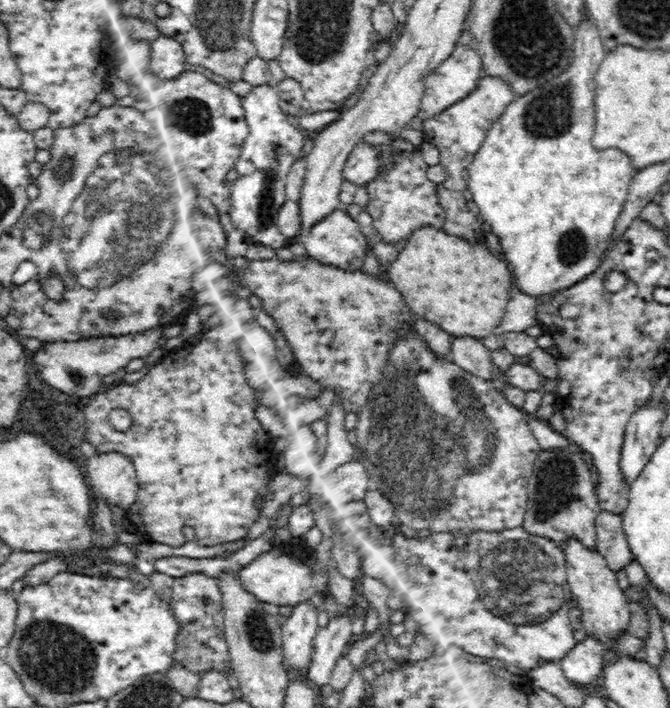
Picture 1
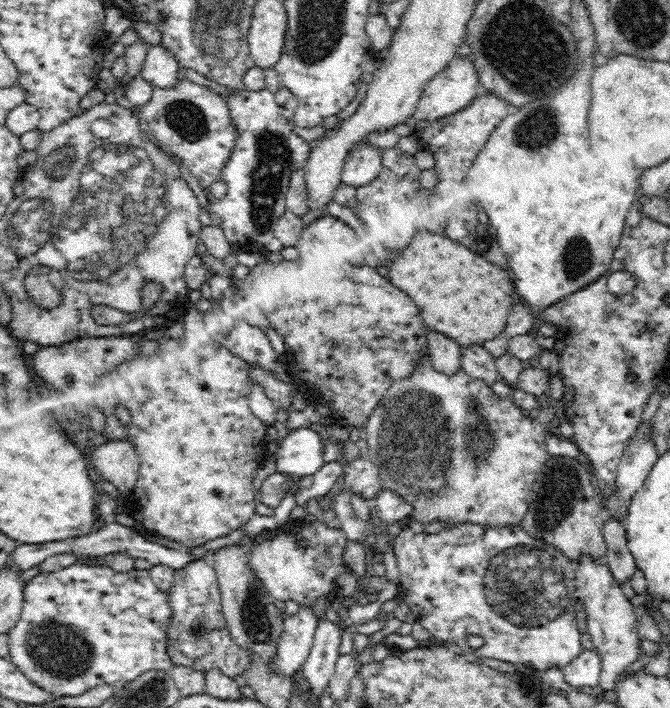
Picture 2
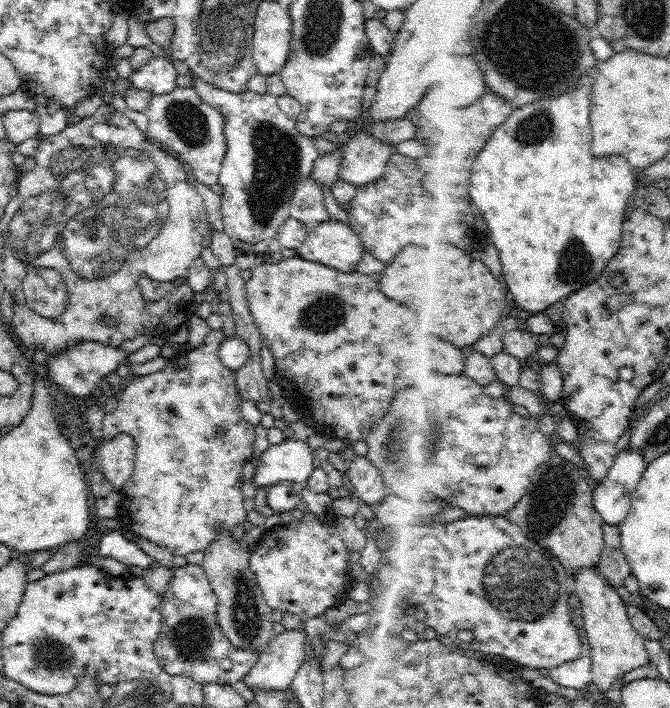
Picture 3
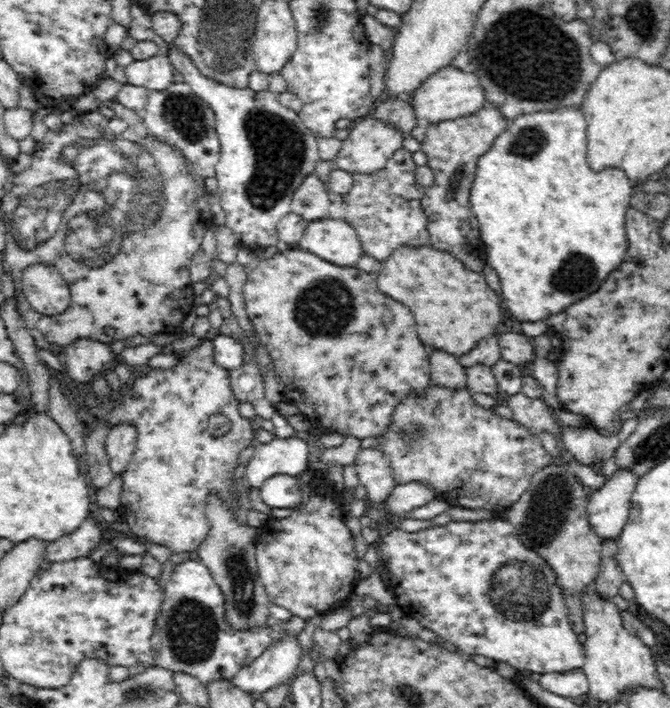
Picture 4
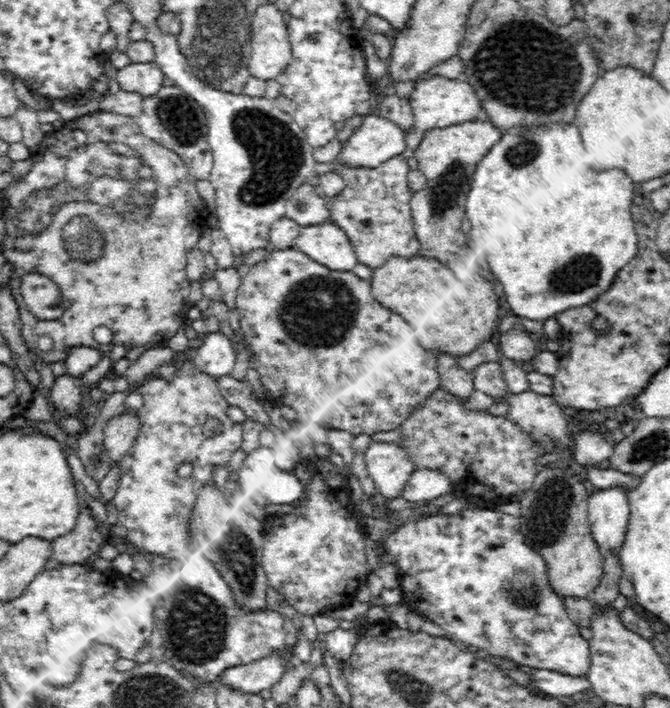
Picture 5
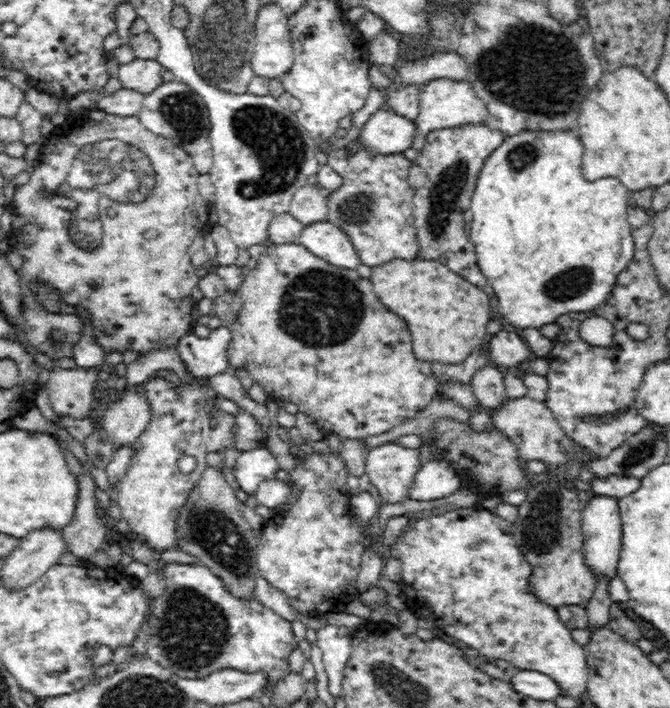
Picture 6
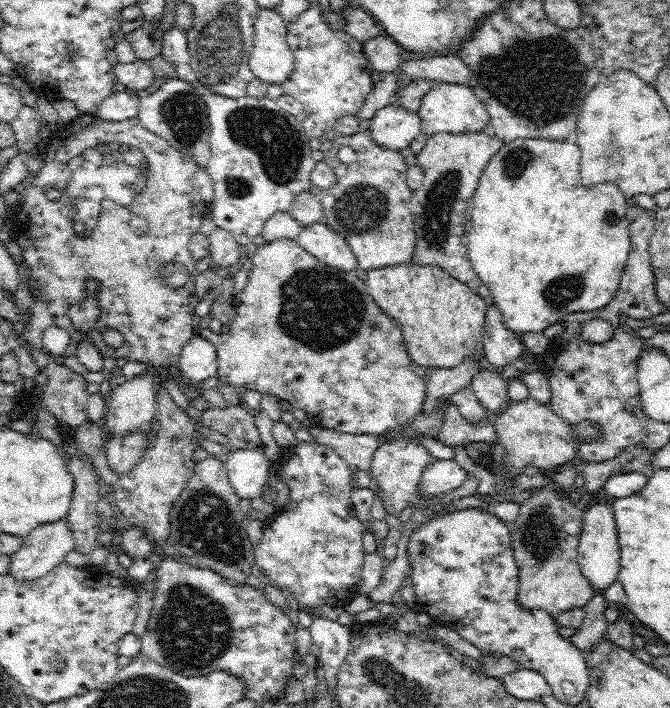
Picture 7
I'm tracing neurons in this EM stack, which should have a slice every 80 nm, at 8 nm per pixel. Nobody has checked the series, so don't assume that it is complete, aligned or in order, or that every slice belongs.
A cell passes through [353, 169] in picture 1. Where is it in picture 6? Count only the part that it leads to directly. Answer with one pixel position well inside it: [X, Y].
[385, 133]

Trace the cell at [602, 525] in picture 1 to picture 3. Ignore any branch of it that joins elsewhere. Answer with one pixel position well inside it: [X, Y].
[613, 565]

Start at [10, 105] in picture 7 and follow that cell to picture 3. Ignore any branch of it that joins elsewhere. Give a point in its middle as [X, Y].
[1, 75]

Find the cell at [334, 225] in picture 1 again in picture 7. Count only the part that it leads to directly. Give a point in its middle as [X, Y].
[323, 241]

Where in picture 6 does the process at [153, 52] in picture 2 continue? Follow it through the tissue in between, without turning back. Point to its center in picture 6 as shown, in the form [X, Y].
[144, 76]

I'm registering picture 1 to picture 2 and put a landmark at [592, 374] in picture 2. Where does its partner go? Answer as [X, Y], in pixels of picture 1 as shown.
[586, 372]

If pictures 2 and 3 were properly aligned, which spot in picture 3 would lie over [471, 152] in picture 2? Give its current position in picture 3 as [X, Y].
[475, 145]

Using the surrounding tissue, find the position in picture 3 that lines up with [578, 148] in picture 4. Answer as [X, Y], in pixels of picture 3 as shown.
[579, 143]

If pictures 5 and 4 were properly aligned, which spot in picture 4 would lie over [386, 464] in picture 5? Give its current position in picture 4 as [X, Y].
[382, 468]

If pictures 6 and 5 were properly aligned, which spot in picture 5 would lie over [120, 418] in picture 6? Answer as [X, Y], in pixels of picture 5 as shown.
[116, 422]

